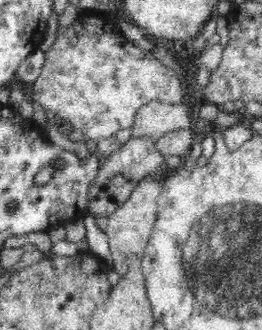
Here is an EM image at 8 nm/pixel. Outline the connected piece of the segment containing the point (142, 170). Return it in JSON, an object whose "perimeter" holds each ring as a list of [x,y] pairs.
{"perimeter":[[[132,136],[107,157],[103,158],[100,174],[94,179],[90,191],[90,202],[87,212],[108,217],[124,200],[128,200],[132,188],[141,177],[158,174],[164,177],[167,164],[164,156],[154,147],[154,140],[149,136]]]}

